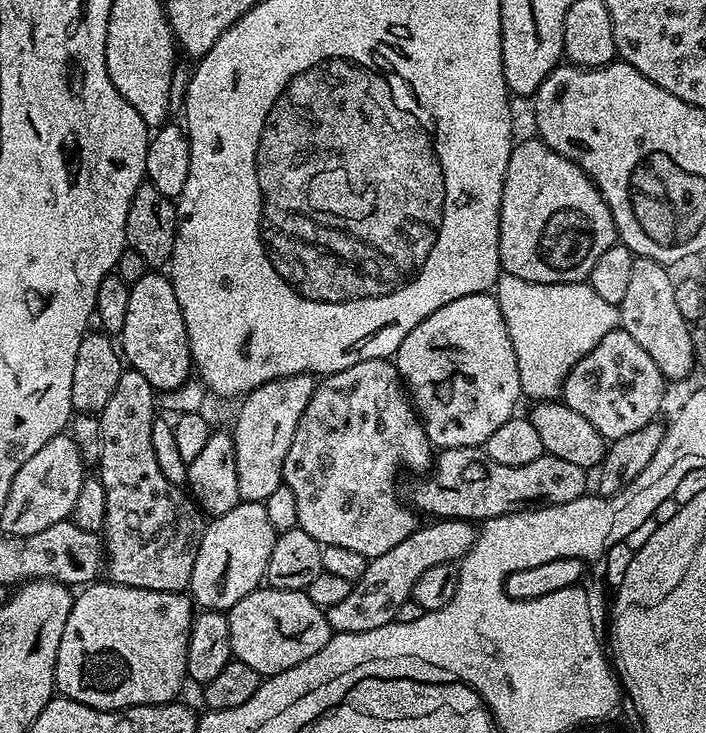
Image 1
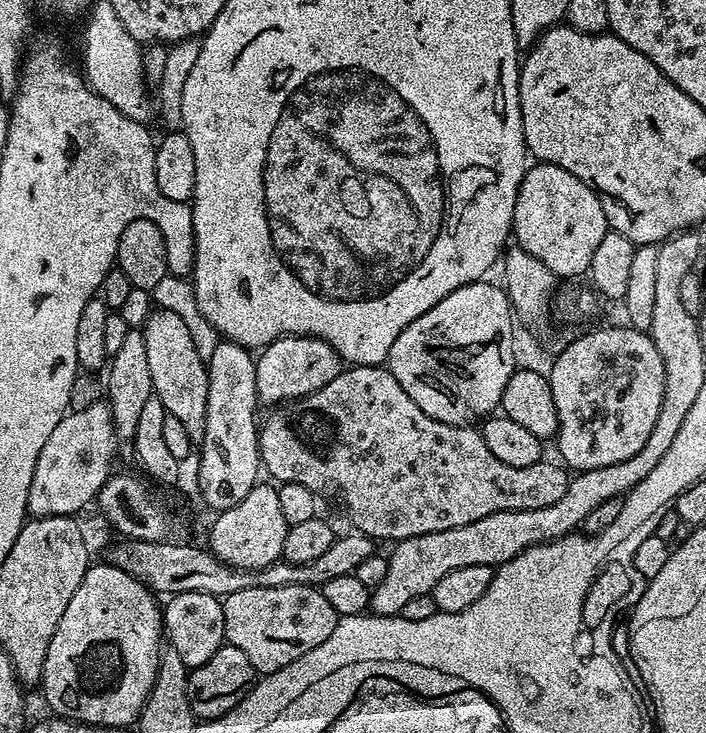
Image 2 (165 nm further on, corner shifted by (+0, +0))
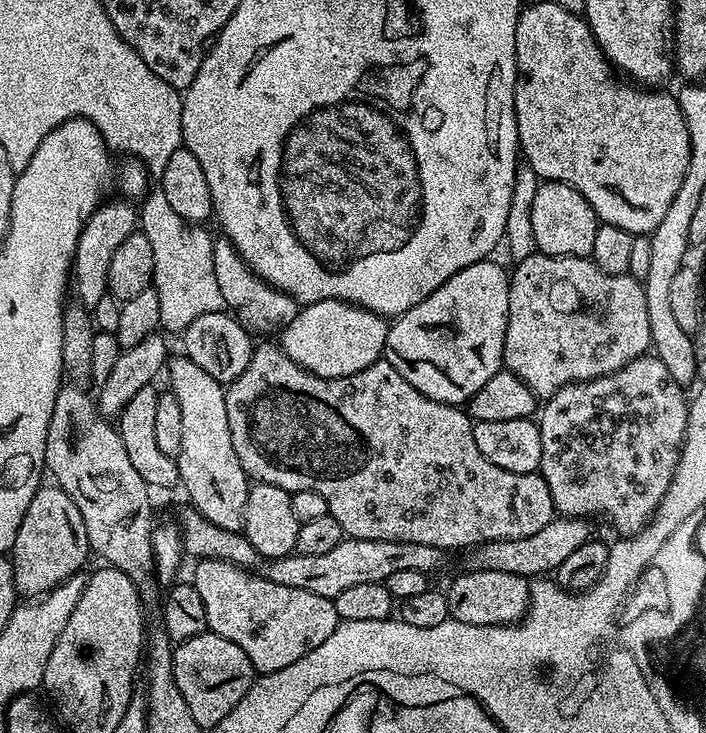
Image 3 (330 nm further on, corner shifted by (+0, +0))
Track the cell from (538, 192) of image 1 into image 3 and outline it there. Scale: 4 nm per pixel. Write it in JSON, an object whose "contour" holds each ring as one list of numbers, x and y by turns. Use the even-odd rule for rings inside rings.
{"contour":[[557,180,541,183,530,210,530,226,534,226,534,242,546,256,591,257,597,226,596,211,568,184]]}

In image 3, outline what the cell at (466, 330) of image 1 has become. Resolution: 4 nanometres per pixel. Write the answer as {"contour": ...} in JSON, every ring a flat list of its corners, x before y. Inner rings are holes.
{"contour":[[492,258,479,260,474,262,474,266,466,266,466,270,458,270,458,274,454,274,449,280,442,282,442,286,438,286,438,290,434,290,434,294,430,294,430,298,418,302,418,306,414,306,391,321,388,329,388,346,384,349,383,359,388,360,390,366,394,366,394,370,398,370,398,374,402,374,402,378,406,378,406,382,410,382,410,386,414,386,414,390,418,390,426,398,437,400,443,404,467,405,468,401,474,398,474,394,478,394,478,390,482,390,482,386,486,386,486,382,490,382,490,378,494,378,494,374,502,371,506,318,510,306,510,290,508,289,510,276,506,268,504,272,503,266,495,264,494,261,495,259]]}

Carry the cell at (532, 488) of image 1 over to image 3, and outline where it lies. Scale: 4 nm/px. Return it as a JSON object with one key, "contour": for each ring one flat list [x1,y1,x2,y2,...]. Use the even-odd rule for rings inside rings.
{"contour":[[257,343,252,349,252,357,246,370,227,385,226,414,230,422,230,442,234,442,234,454,238,454,238,462,242,462,245,472,253,481,261,484,273,484,287,492,298,490,314,490,314,494,322,494,326,498,328,515,332,516,342,526,345,537,354,540,385,540,386,542,422,542,422,546,434,546,451,550,464,548,471,550,478,544,494,542,495,540,513,540,514,538,530,538,538,534,538,530,550,526,557,515,554,498,550,498,550,486,546,486,539,471,518,474,510,470,502,470,502,466,494,466,482,450,478,450,478,442,474,442,474,423,463,407,455,404,443,404,437,400,426,398,390,362,386,359,376,360,366,370,349,376,339,376,333,380,318,378,310,374,302,366,298,366,282,351,279,343]]}

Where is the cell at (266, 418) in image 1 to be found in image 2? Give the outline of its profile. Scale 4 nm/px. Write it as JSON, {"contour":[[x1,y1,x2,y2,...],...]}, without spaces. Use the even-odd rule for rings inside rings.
{"contour":[[280,336,272,344,267,344,255,357,257,370,257,394,259,403,266,406,280,406,289,400,300,400,311,392,322,390,326,382,334,382,334,378,342,371,340,355,317,336]]}

